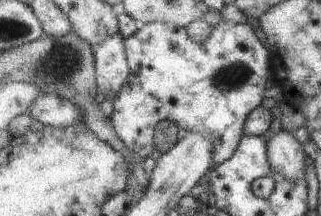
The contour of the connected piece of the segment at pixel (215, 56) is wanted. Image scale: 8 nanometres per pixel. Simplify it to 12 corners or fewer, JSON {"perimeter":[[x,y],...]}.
{"perimeter":[[149,22],[125,40],[112,120],[153,157],[163,119],[228,162],[276,81],[250,23],[207,42]]}

